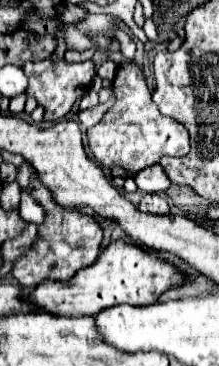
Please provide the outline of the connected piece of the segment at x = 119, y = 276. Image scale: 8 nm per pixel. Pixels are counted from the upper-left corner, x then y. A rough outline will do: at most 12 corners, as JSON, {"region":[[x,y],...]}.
{"region":[[112,241],[68,281],[28,301],[62,317],[152,305],[184,277],[138,245]]}

